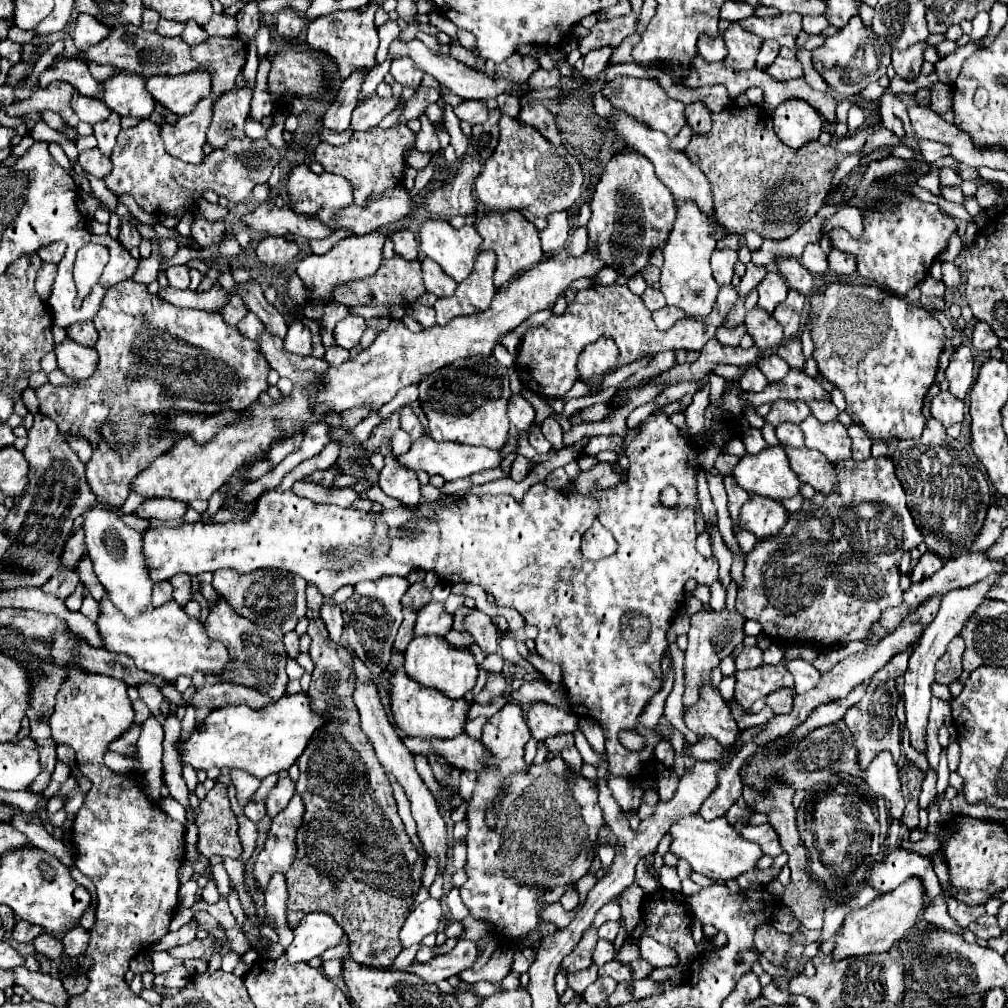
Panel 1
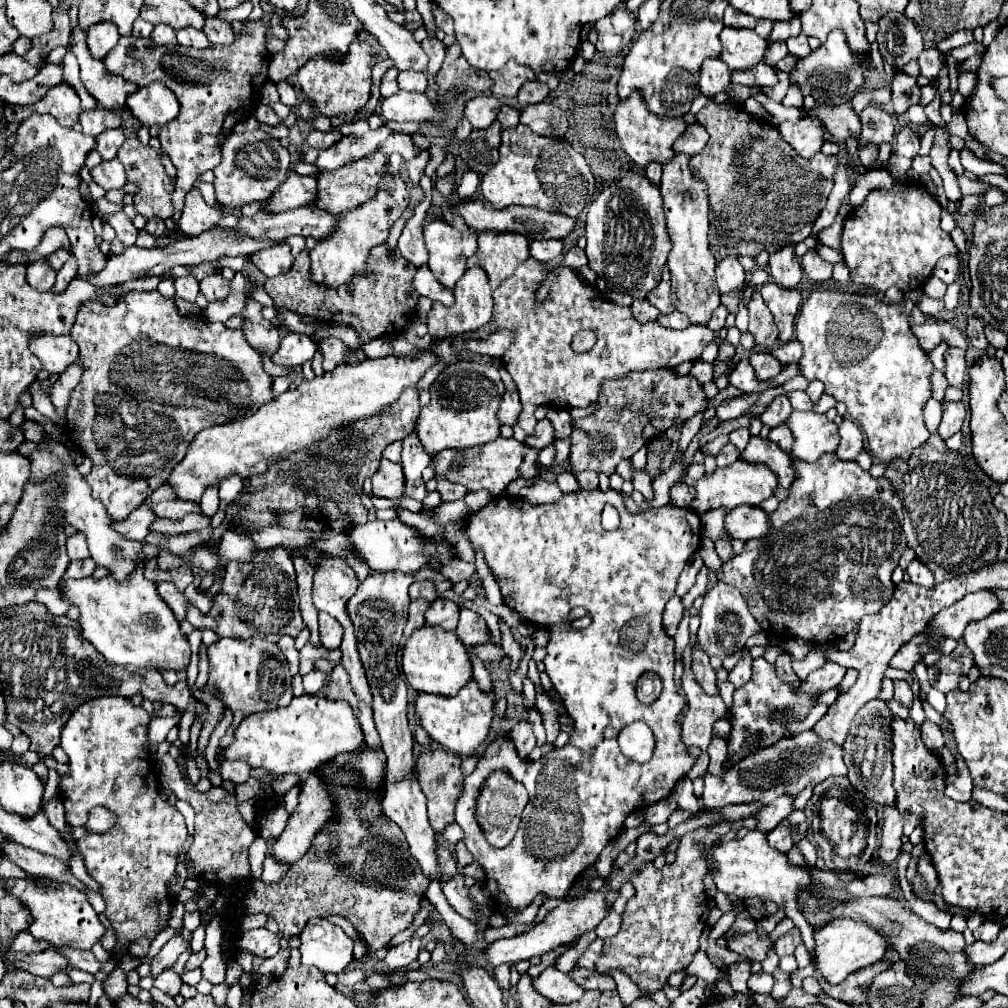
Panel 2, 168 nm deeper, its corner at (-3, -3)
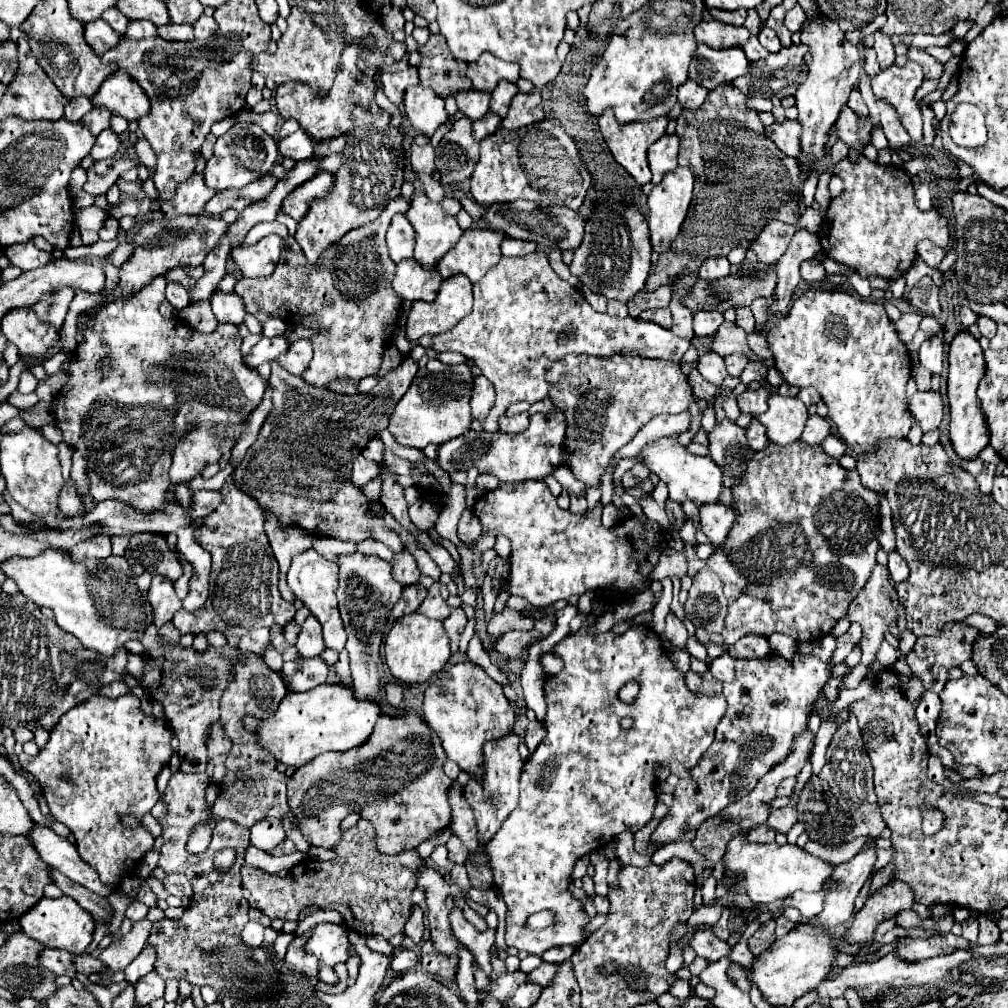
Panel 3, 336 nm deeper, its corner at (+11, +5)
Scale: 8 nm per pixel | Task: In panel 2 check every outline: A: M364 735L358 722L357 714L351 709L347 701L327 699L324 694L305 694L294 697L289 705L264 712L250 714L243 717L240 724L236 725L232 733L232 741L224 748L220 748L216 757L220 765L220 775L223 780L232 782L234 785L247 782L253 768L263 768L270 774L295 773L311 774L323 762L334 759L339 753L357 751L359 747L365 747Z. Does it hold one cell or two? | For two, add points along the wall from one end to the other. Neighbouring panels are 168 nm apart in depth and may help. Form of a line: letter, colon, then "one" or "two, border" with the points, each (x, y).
A: two, border (219, 758), (242, 760), (252, 768)

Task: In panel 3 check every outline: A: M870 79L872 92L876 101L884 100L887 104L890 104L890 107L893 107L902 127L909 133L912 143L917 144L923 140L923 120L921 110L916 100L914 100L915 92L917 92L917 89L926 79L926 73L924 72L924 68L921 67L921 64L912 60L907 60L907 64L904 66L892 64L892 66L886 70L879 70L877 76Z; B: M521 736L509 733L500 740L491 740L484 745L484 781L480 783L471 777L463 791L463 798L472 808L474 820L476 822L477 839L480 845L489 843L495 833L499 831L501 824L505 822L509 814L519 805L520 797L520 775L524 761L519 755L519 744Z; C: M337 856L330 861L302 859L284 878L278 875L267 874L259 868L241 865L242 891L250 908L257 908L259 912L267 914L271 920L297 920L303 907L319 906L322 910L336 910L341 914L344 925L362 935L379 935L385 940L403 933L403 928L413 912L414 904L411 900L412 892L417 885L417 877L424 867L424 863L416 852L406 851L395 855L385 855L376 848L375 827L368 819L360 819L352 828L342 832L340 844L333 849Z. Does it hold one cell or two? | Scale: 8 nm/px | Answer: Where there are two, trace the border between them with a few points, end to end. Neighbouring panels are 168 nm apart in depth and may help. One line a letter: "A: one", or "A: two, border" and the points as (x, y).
A: one
B: one
C: one

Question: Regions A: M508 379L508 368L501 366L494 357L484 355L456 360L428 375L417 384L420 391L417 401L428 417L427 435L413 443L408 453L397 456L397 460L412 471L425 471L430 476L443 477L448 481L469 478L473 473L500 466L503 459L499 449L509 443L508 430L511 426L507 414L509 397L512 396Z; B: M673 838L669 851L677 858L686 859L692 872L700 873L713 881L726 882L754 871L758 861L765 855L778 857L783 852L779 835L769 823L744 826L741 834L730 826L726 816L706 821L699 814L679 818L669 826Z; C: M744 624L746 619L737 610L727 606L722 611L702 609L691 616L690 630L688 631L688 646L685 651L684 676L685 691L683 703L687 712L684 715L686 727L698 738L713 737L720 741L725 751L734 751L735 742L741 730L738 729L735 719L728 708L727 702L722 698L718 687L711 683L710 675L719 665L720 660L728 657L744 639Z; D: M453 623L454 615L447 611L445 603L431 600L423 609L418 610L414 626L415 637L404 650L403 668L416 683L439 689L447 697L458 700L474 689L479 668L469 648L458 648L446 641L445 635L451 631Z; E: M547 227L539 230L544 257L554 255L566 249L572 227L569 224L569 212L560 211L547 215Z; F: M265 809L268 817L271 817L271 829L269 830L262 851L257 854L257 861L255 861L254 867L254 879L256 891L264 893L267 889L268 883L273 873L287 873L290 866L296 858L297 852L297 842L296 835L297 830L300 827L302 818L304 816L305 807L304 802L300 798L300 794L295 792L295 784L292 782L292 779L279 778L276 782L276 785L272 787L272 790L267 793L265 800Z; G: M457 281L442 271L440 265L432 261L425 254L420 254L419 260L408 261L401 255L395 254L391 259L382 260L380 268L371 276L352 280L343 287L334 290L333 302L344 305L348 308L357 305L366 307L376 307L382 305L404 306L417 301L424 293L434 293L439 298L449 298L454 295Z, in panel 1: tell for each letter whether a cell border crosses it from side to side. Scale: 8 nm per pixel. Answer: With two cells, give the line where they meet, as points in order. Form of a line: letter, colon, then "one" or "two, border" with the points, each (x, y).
A: two, border (427, 433), (433, 440), (460, 442), (473, 446), (487, 446), (498, 450)
B: two, border (741, 833), (748, 840), (754, 841), (764, 853)
C: two, border (710, 681), (708, 680), (698, 690), (698, 700), (688, 708)
D: two, border (415, 636), (428, 634), (444, 637)
E: one
F: two, border (294, 791), (286, 806), (272, 818)
G: two, border (419, 260), (421, 280), (426, 292)

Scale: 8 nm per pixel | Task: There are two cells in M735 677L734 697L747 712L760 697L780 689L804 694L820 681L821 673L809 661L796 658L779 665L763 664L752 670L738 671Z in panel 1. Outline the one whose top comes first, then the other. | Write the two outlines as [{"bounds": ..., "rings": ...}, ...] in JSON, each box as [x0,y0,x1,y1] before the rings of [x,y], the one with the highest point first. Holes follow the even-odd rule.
[{"bounds":[784,658,821,694],"rings":[[[796,658],[784,662],[784,664],[787,671],[794,676],[797,694],[804,694],[807,690],[813,689],[813,686],[821,679],[821,673],[809,661]]]},{"bounds":[734,662,796,712],"rings":[[[784,662],[779,665],[763,664],[752,670],[738,671],[735,677],[734,697],[744,712],[747,712],[752,703],[760,697],[768,696],[769,693],[785,688],[795,692],[796,689],[794,676],[787,671]]]}]

